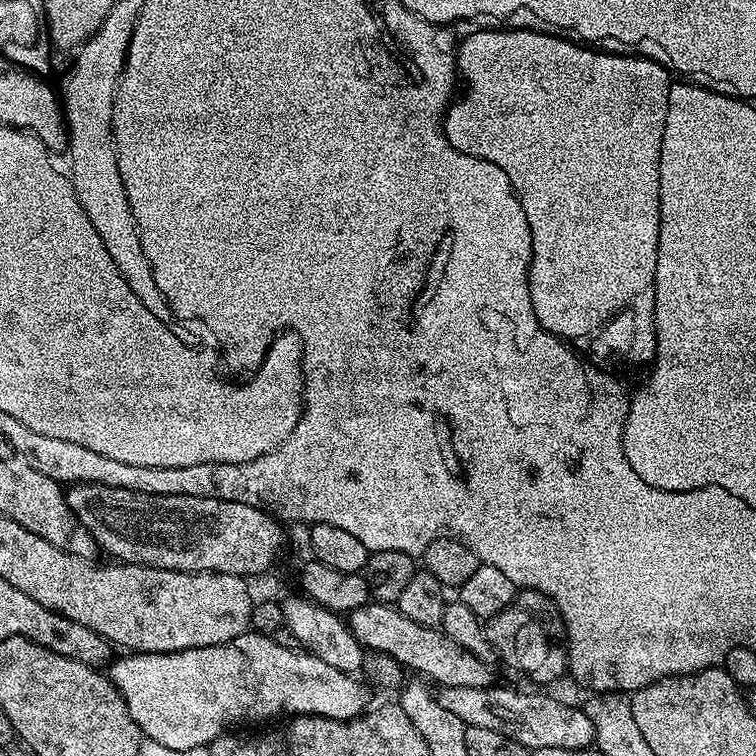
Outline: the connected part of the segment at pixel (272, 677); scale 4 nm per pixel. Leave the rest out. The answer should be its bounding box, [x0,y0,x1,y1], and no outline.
[110,630,365,750]

